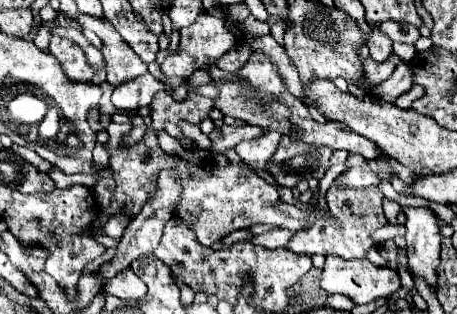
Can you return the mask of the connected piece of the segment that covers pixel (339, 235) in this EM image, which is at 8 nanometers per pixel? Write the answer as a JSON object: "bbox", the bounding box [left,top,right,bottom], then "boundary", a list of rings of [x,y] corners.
{"bbox":[286,186,386,258],"boundary":[[[332,186],[326,194],[328,214],[322,220],[305,231],[299,231],[288,240],[286,248],[296,254],[336,254],[340,258],[362,258],[370,248],[378,248],[372,240],[374,230],[386,226],[386,218],[382,212],[382,198],[384,194],[378,188],[364,188],[364,190],[350,190],[350,188],[336,188]]]}

